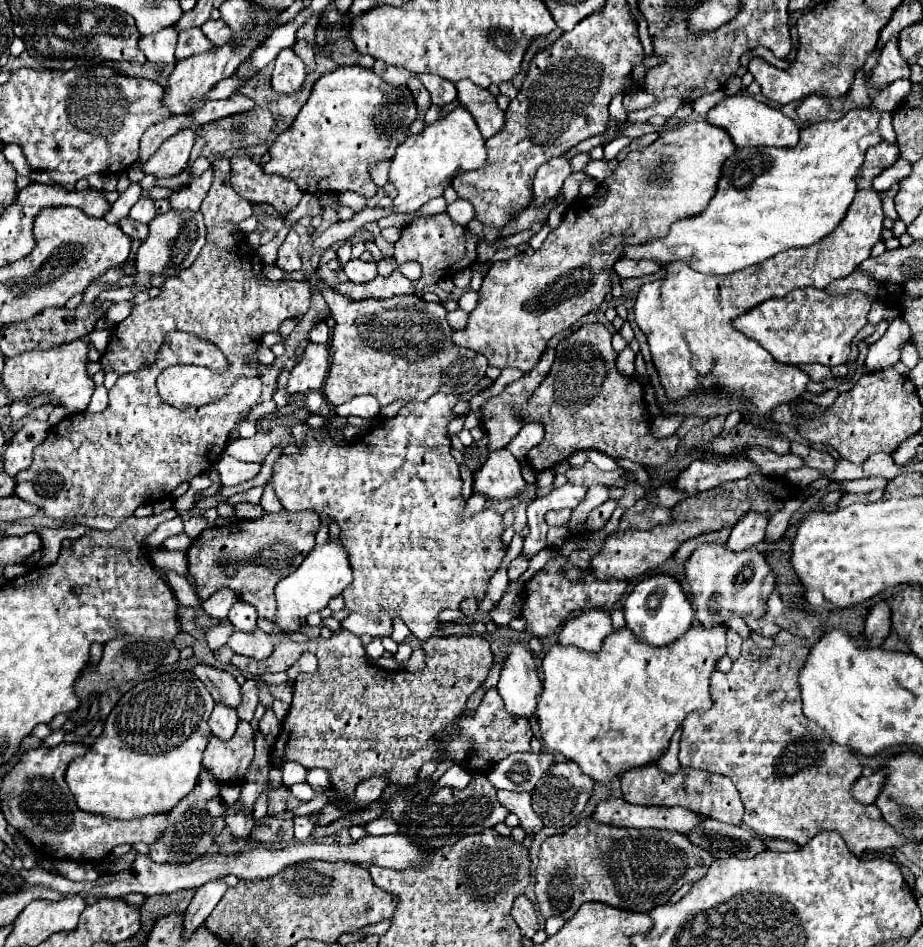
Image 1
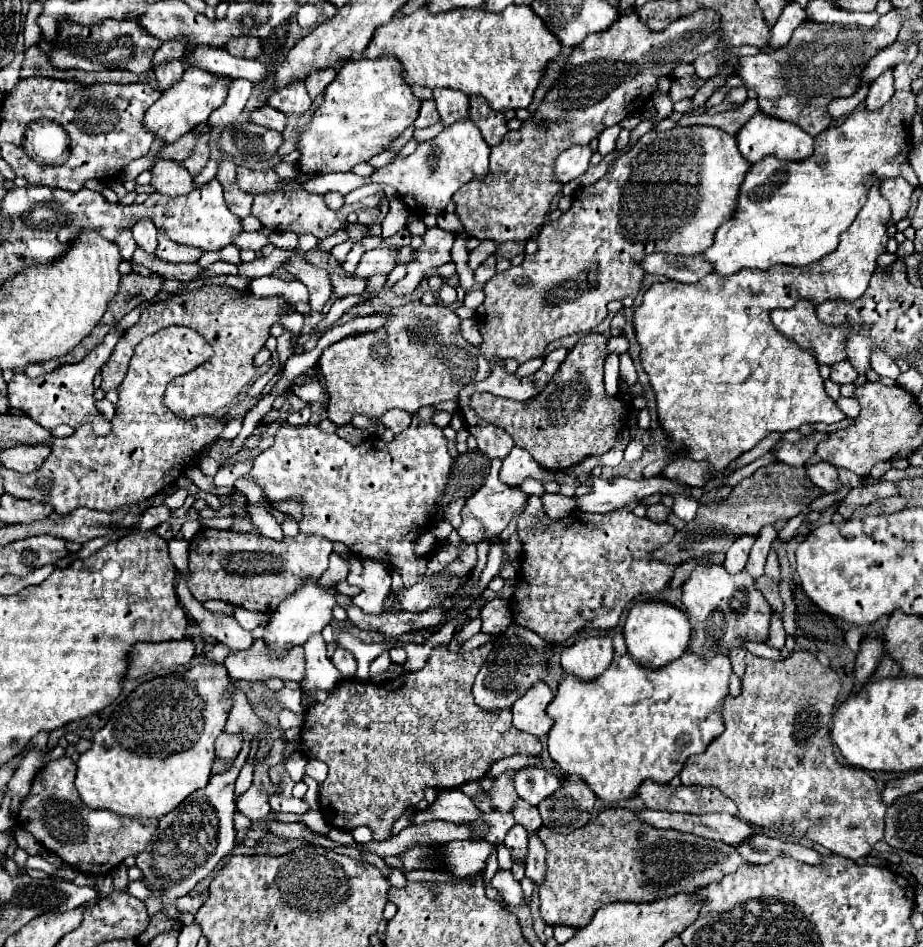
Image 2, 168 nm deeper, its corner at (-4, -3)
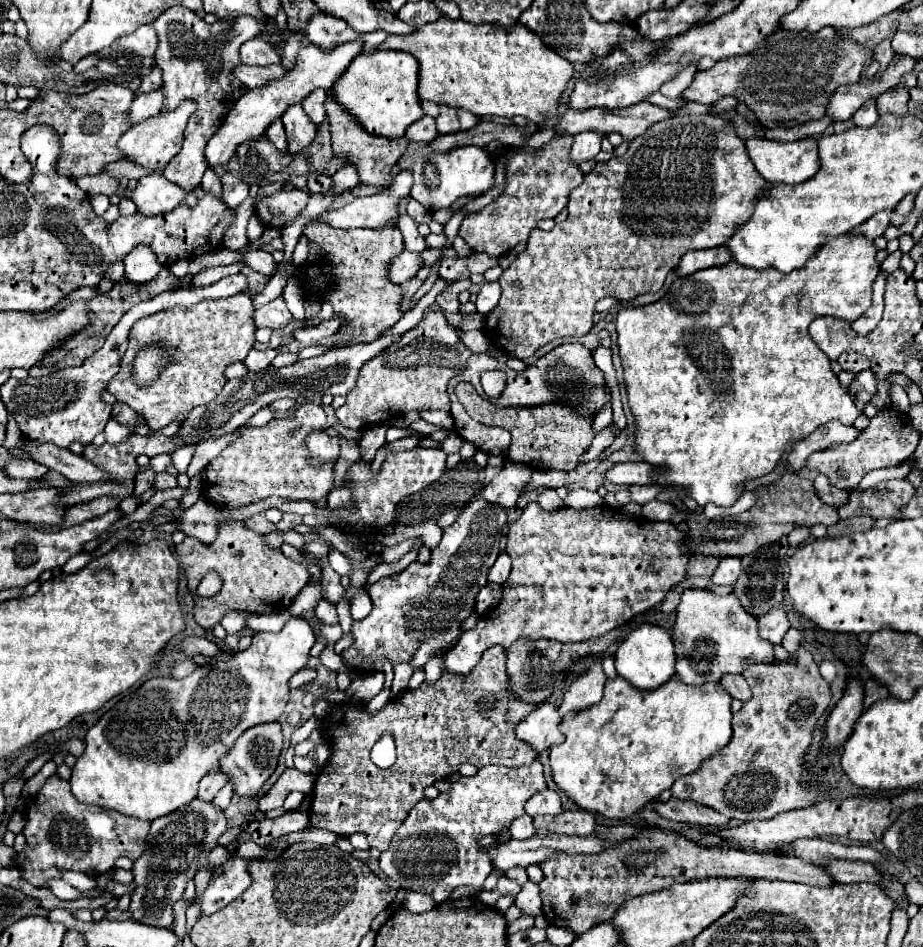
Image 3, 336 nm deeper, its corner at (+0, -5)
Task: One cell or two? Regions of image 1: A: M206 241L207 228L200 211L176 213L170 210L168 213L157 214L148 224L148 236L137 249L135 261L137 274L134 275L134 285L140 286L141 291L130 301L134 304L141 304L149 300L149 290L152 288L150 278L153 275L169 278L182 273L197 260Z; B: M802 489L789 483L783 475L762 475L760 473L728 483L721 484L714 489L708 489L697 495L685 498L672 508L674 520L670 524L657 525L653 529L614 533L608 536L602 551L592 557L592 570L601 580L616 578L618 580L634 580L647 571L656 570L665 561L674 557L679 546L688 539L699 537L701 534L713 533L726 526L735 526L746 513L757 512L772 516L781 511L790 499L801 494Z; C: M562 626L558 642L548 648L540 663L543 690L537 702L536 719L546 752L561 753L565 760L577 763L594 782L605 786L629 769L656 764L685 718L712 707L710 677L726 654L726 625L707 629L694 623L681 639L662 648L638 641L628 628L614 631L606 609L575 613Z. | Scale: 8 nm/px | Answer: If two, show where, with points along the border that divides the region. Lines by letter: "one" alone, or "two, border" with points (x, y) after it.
A: one
B: one
C: two, border (614, 632), (602, 642), (596, 652), (557, 642)

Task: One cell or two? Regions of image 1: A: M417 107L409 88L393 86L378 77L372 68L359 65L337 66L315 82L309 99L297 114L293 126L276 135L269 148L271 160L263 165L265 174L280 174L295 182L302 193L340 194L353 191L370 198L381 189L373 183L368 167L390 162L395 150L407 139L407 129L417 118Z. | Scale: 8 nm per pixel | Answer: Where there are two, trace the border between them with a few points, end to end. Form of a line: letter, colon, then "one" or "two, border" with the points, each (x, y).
A: one

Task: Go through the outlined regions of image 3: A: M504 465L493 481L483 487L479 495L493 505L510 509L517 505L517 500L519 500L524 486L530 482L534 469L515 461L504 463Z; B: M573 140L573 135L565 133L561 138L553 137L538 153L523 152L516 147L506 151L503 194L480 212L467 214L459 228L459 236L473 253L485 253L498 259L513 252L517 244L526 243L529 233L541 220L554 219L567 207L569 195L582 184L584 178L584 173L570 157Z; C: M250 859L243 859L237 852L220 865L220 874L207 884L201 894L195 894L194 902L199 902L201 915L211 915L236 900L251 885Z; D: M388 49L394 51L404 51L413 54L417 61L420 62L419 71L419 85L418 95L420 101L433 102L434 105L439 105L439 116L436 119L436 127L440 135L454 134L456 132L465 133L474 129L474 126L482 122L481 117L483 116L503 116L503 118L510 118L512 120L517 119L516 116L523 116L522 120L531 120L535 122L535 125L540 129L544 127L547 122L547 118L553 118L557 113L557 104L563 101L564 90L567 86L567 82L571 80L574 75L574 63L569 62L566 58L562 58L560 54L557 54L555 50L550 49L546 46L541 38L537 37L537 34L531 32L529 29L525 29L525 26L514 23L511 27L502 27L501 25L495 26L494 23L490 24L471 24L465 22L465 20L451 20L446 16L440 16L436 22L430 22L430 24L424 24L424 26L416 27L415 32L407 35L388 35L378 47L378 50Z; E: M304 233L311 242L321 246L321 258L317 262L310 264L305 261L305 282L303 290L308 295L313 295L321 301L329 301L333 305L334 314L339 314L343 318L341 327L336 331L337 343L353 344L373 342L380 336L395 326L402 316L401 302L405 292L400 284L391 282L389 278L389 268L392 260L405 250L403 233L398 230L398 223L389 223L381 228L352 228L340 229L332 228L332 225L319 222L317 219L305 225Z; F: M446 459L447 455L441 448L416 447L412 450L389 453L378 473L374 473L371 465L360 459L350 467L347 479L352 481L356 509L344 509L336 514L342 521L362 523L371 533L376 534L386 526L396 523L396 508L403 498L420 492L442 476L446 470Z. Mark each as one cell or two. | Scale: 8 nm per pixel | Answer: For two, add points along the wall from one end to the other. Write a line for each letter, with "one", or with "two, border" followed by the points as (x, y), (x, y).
A: one
B: one
C: one
D: two, border (439, 105), (444, 104), (452, 108), (465, 109), (480, 118)
E: one
F: one

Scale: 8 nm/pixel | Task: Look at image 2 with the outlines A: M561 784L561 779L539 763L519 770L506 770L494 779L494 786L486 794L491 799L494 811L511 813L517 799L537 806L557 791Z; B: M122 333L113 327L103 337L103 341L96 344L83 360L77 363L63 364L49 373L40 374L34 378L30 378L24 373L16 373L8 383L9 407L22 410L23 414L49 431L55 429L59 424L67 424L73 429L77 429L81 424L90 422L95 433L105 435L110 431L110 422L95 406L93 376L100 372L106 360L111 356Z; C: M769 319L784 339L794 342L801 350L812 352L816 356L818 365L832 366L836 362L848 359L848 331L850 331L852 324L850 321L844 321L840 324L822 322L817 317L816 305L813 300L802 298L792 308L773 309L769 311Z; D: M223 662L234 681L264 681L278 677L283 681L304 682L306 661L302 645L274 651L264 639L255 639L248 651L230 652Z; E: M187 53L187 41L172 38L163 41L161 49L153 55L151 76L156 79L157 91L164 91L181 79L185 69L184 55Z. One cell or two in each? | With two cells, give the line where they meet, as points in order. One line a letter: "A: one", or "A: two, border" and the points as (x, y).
A: two, border (514, 771), (511, 775), (511, 782), (519, 798)
B: one
C: one
D: one
E: two, border (183, 60), (181, 58), (167, 59), (152, 67)

